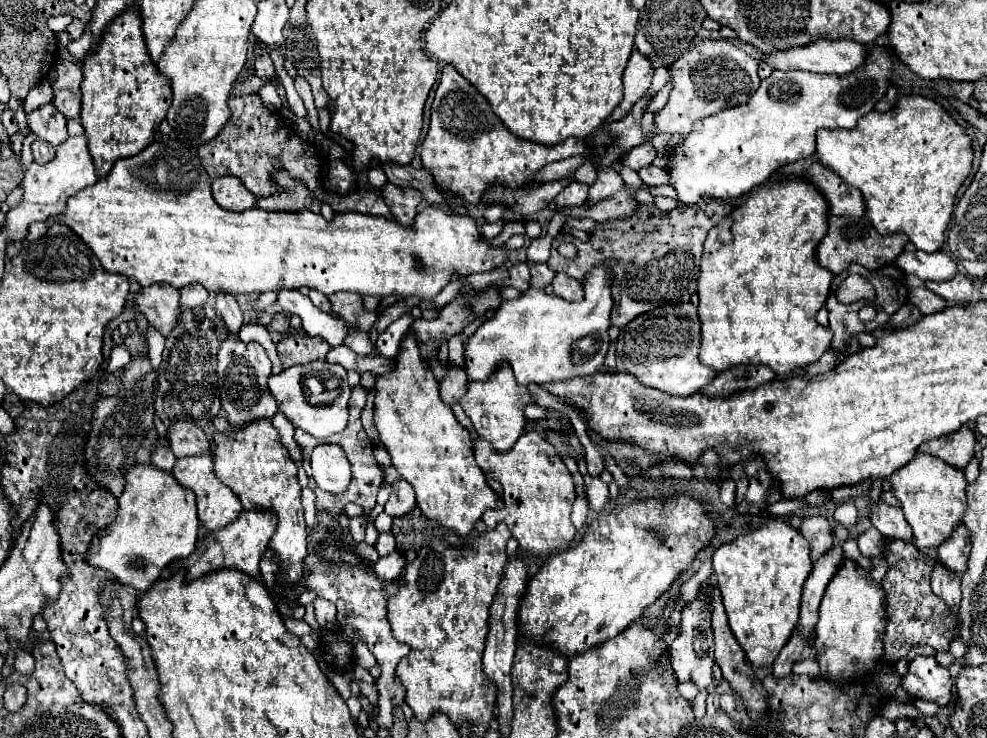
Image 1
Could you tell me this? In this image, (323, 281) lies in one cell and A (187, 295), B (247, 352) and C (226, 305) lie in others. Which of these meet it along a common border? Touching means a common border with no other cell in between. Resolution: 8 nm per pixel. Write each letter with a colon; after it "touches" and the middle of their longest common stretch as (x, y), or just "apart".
A: touches (196, 283)
B: apart
C: touches (225, 292)

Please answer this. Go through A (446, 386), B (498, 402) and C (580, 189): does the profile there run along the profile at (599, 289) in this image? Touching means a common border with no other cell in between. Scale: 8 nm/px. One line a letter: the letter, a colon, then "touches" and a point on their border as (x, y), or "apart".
A: touches (465, 373)
B: touches (496, 372)
C: apart

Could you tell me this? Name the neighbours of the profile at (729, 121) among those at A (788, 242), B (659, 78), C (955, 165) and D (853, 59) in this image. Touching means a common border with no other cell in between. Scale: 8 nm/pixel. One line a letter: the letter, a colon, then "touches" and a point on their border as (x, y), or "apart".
A: touches (751, 190)
B: apart
C: touches (838, 128)
D: touches (825, 72)

